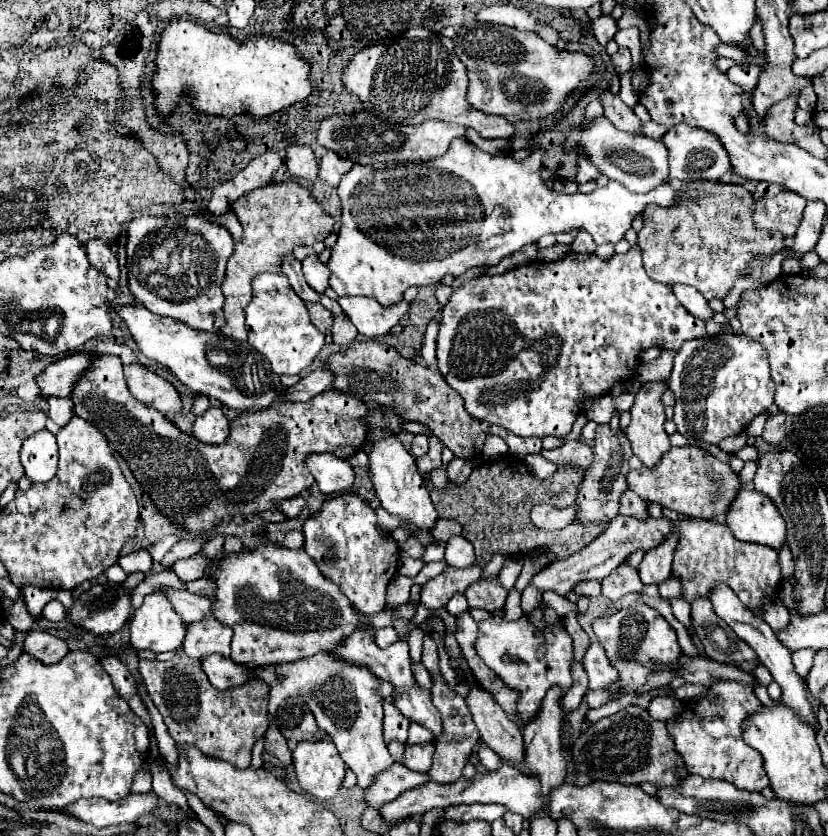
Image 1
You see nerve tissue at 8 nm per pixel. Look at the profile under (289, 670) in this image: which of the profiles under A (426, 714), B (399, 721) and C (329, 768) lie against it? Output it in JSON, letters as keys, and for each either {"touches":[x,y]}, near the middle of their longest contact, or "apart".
{"A":{"touches":[355,663]},"B":{"touches":[382,722]},"C":{"touches":[337,752]}}

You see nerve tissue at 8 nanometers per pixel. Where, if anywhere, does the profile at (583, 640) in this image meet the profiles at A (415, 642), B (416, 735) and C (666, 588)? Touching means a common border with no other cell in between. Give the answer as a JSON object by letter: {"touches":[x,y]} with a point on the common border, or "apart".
{"A":"apart","B":"apart","C":"apart"}

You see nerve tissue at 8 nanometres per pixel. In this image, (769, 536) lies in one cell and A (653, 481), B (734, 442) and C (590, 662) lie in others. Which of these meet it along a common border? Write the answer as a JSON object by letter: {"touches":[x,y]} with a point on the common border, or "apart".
{"A":{"touches":[730,504]},"B":"apart","C":"apart"}

